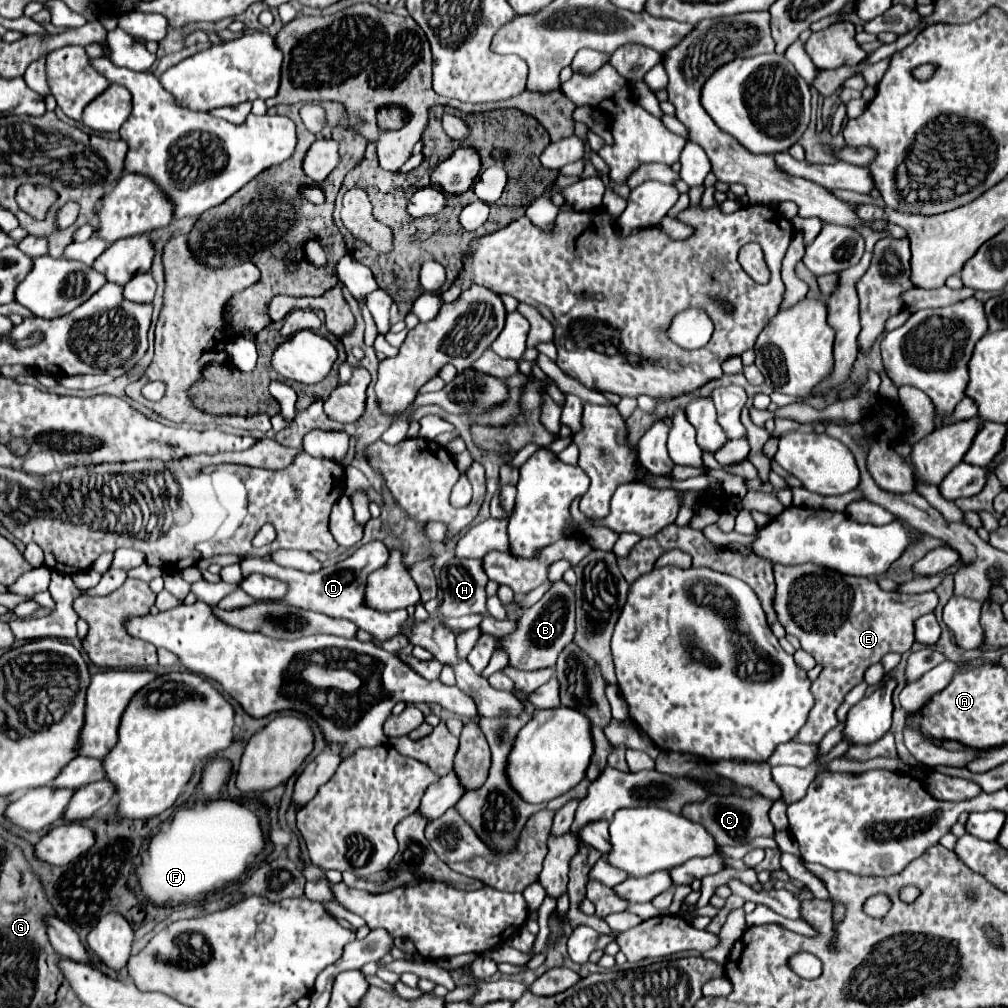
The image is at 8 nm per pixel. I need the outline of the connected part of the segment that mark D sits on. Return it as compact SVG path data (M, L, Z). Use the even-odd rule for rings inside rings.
M369 542L369 544L361 546L355 554L345 558L343 562L323 566L319 572L313 572L313 574L293 570L293 568L281 568L273 560L263 560L263 558L243 560L241 572L243 572L243 578L247 578L251 574L265 574L269 578L285 582L287 584L287 594L283 596L285 604L305 608L305 610L313 610L313 612L323 612L325 616L331 616L331 618L349 620L357 628L369 632L373 636L373 640L381 644L381 642L397 636L403 630L403 624L407 622L407 610L371 612L371 608L367 608L363 604L363 584L367 580L367 574L381 568L387 562L387 558L389 558L389 552L387 552L383 542Z

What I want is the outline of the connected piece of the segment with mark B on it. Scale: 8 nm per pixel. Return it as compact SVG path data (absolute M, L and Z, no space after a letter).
M557 580L543 594L543 598L523 614L517 632L501 638L501 646L509 652L509 664L515 664L517 668L523 670L547 668L555 664L559 652L573 640L573 636L575 636L575 592L565 580Z

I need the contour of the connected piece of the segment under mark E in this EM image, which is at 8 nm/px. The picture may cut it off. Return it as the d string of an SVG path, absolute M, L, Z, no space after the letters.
M775 564L773 572L777 584L775 612L779 622L787 634L799 638L801 648L823 666L819 678L811 686L815 706L807 724L795 736L801 744L819 744L821 738L839 724L837 708L843 704L849 690L863 682L865 670L881 662L881 658L889 652L903 654L911 648L913 622L919 616L933 612L939 596L933 590L899 596L895 592L881 590L875 580L843 576L815 564Z

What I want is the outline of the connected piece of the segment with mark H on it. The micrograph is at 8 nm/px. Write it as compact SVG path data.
M451 558L441 568L443 590L443 616L465 616L473 612L485 612L485 586L487 574L483 572L483 560L475 558Z

